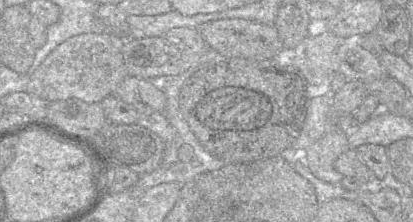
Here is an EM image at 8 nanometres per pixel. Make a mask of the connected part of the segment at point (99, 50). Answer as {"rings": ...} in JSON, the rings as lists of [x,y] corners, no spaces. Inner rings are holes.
{"rings":[[[83,33],[65,40],[37,67],[27,84],[26,91],[47,102],[75,98],[86,103],[100,103],[105,97],[114,95],[121,81],[129,76],[122,54],[125,40],[113,33]]]}

